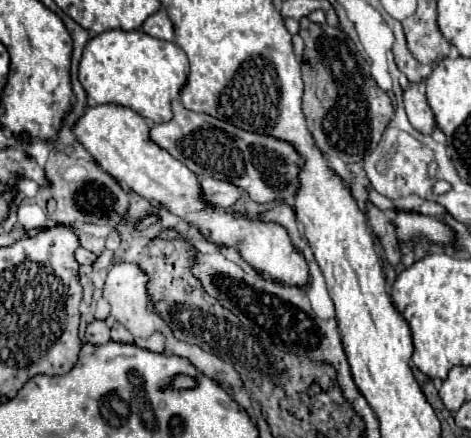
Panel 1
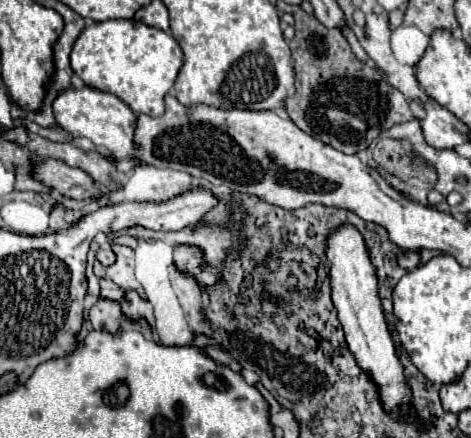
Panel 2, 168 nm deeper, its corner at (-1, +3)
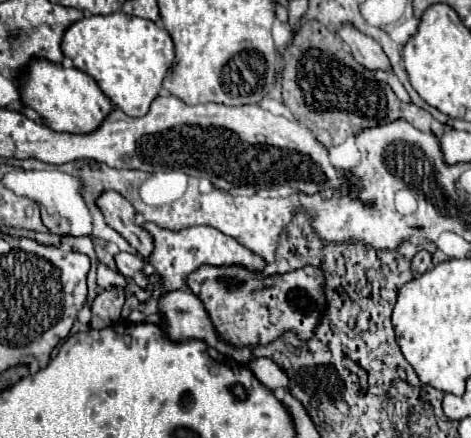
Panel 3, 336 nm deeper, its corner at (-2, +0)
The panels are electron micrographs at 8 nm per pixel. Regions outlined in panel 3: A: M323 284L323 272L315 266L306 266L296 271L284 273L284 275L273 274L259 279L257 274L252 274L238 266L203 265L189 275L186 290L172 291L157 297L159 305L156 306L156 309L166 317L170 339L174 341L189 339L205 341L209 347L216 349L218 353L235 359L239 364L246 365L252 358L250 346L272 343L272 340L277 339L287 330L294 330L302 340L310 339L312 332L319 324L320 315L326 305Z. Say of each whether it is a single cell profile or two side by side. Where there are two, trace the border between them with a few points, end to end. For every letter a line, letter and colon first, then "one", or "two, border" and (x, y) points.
A: two, border (188, 287), (204, 306), (216, 334), (222, 340), (236, 346), (249, 346)

